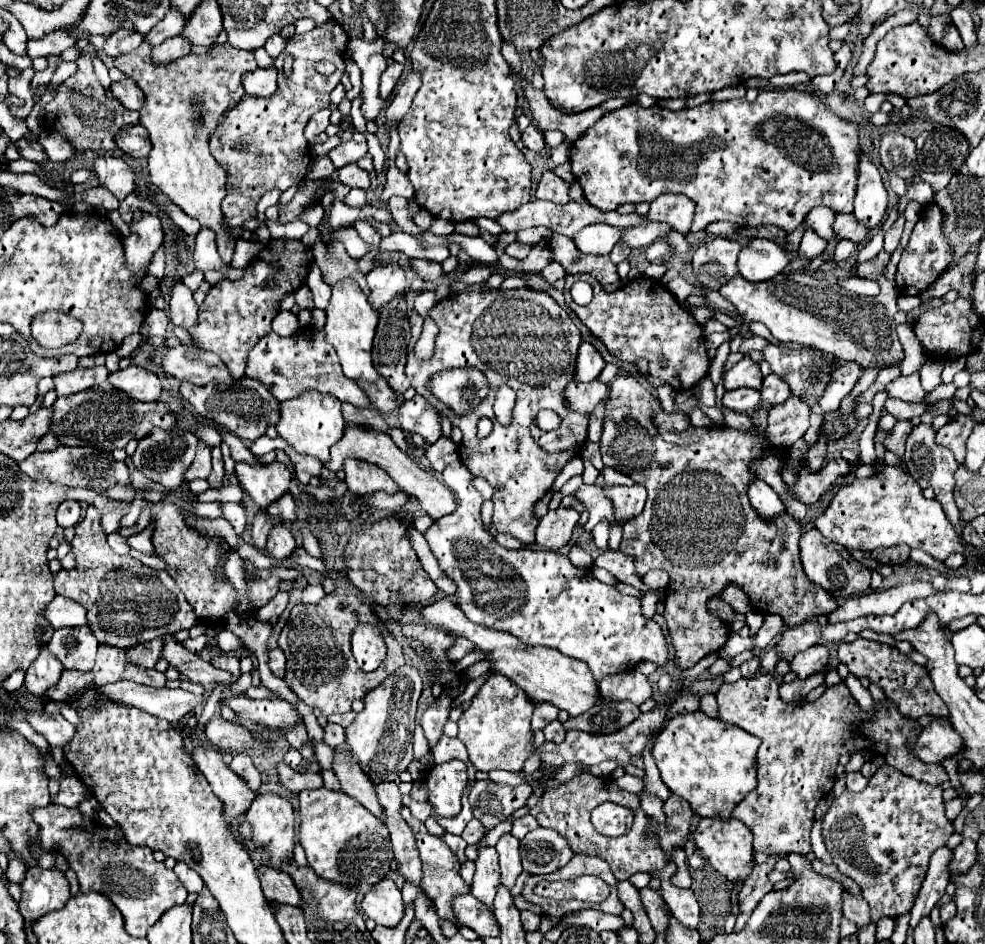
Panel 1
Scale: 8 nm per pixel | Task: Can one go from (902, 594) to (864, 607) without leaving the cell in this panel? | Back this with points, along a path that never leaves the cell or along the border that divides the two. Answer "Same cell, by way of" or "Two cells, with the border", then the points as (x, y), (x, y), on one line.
Same cell, by way of (883, 602)

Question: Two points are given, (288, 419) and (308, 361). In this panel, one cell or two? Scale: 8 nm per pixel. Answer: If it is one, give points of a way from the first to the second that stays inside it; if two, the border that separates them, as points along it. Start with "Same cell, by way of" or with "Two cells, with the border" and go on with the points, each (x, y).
Two cells, with the border (281, 403), (285, 400), (296, 398), (296, 395), (310, 389), (331, 394), (331, 396), (335, 396), (342, 403)

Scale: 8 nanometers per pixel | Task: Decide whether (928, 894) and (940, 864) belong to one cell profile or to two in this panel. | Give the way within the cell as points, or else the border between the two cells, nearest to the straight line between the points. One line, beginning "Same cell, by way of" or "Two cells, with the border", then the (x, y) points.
Same cell, by way of (930, 879)

